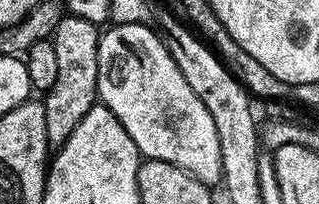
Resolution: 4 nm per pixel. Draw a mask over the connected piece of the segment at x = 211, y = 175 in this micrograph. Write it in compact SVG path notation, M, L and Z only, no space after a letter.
M148 23L120 24L109 26L101 34L98 45L98 89L99 102L110 108L114 117L122 121L126 133L134 141L134 145L144 159L166 161L170 165L178 165L178 169L189 171L198 181L216 185L223 180L222 145L218 143L218 129L214 129L214 117L210 117L210 109L202 105L198 93L190 89L186 77L182 77L182 69L174 61L163 38L155 30L151 31Z

